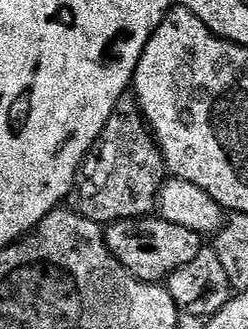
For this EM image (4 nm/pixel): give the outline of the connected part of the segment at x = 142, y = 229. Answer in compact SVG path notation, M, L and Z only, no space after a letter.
M160 217L144 219L120 219L105 227L105 240L115 258L136 277L148 283L168 280L175 269L183 269L199 253L203 237L183 225L171 225L171 221Z

